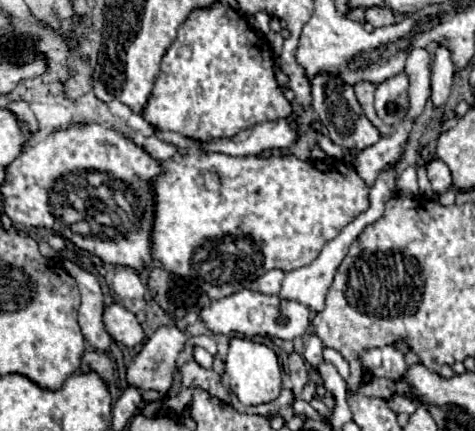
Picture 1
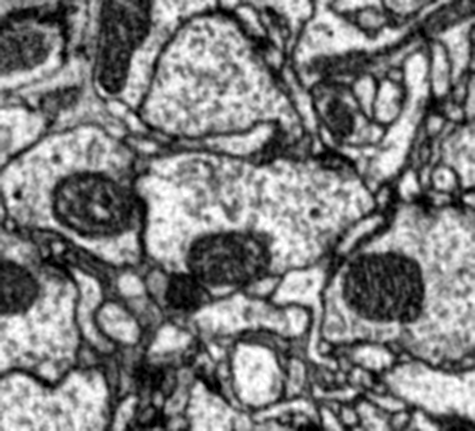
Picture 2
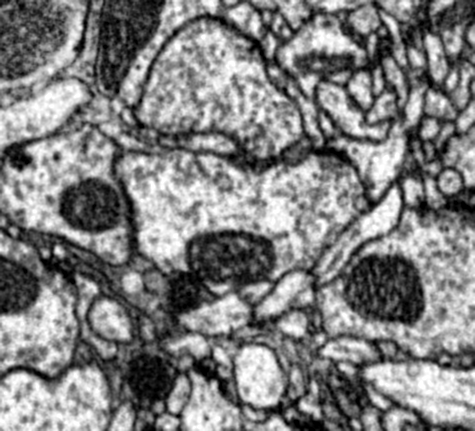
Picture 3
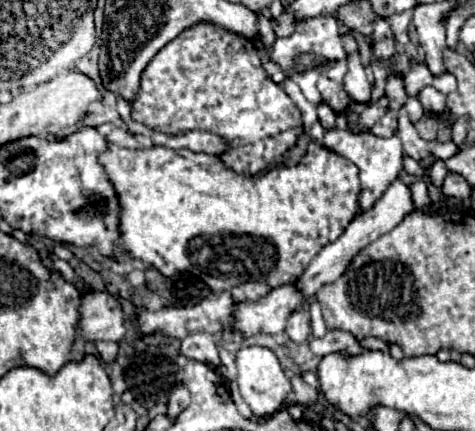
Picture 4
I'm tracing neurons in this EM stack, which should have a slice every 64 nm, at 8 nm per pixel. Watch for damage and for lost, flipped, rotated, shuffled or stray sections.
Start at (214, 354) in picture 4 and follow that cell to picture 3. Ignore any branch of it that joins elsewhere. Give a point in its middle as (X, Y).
(188, 343)

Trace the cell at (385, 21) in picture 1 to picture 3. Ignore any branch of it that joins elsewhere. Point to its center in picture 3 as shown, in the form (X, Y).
(365, 20)

